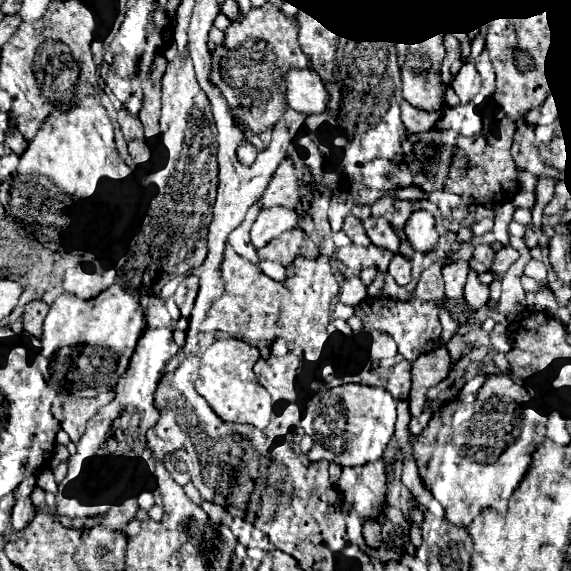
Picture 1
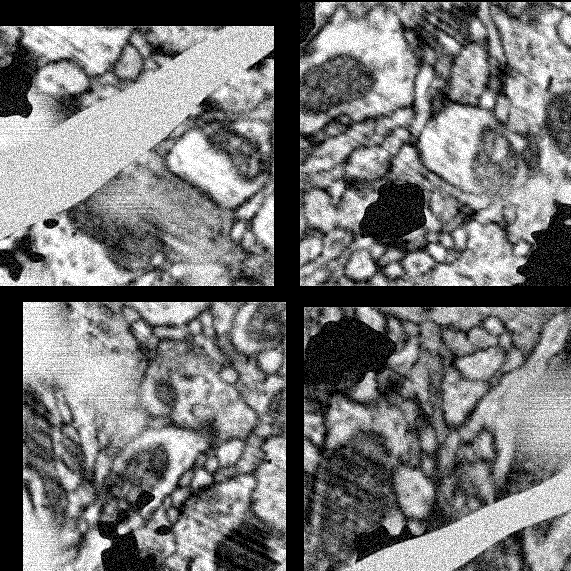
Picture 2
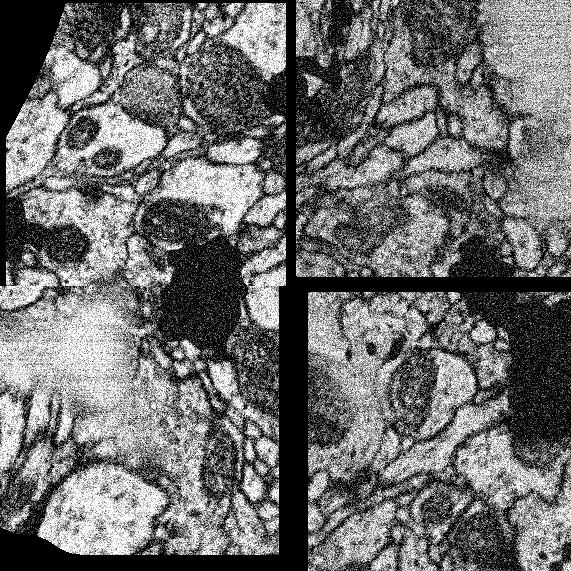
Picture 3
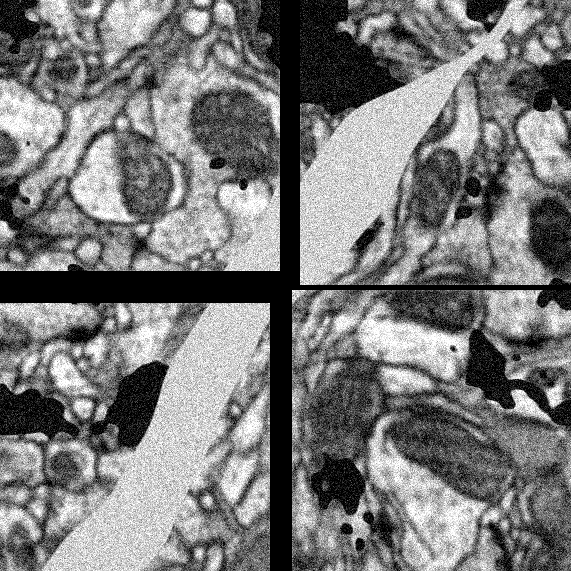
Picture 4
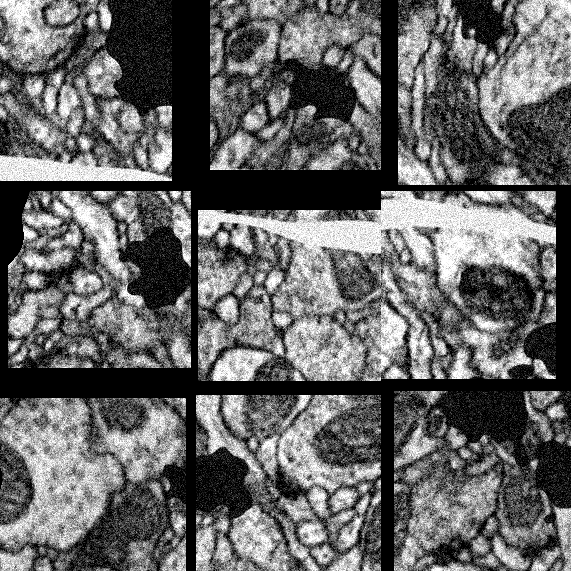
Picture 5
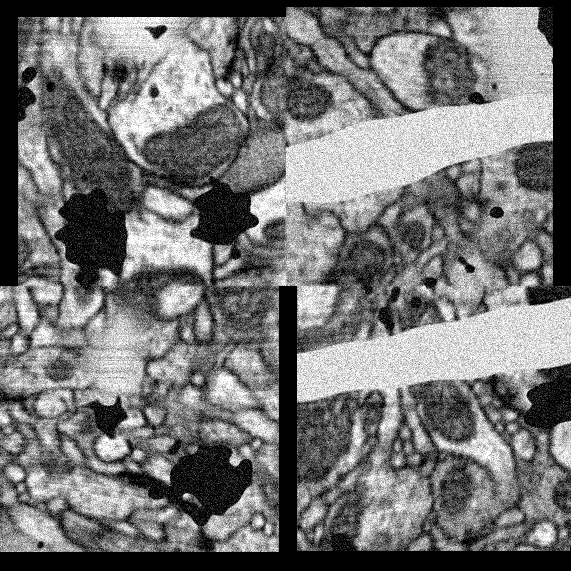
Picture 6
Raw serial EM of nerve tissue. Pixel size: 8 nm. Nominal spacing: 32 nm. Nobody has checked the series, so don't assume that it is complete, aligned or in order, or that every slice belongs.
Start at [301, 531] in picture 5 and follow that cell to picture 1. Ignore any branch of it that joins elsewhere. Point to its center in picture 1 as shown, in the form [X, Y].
[285, 570]

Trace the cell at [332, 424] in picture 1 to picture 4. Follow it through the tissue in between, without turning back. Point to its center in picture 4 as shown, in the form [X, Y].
[127, 179]

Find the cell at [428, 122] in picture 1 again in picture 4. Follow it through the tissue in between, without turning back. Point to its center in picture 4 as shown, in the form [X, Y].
[38, 504]

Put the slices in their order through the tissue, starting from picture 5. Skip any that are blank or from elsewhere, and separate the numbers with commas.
5, 3, 4, 6, 2, 1

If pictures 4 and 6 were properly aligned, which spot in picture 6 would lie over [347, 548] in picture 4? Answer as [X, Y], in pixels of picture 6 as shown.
[75, 49]

